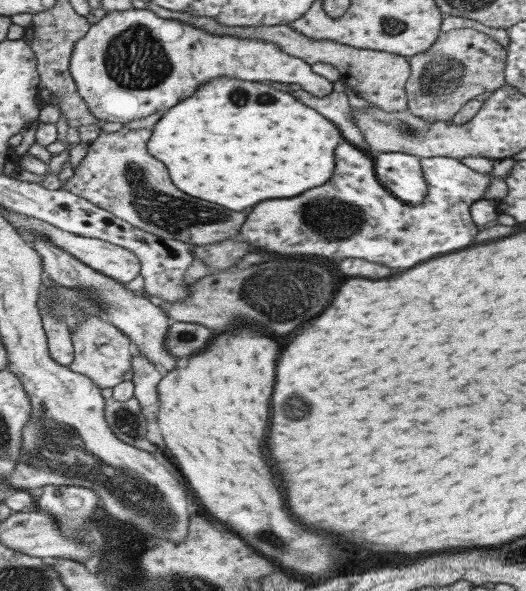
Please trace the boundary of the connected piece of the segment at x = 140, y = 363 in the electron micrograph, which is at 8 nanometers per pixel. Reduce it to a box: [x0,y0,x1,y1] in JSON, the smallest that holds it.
[129,343,163,408]

